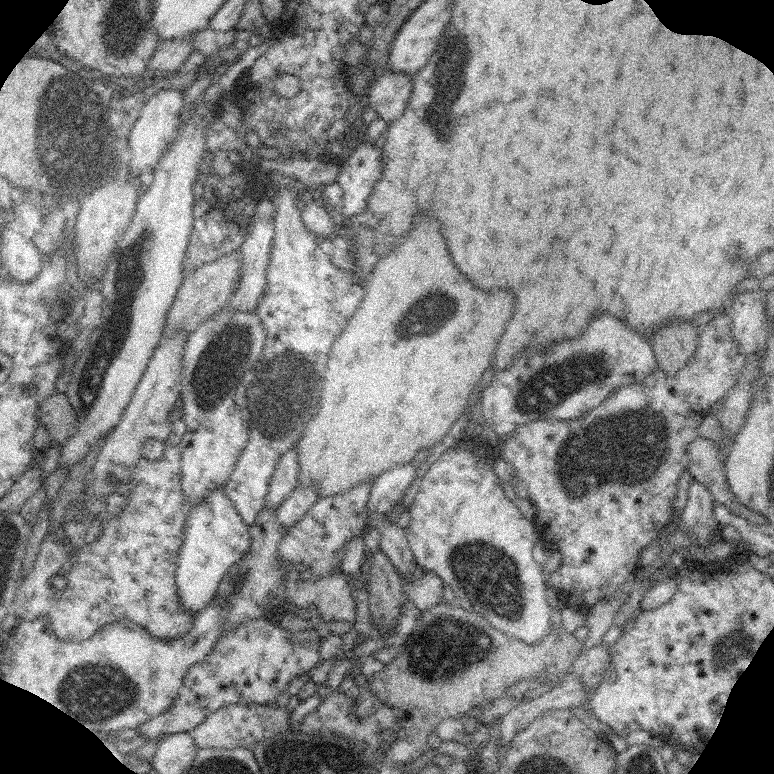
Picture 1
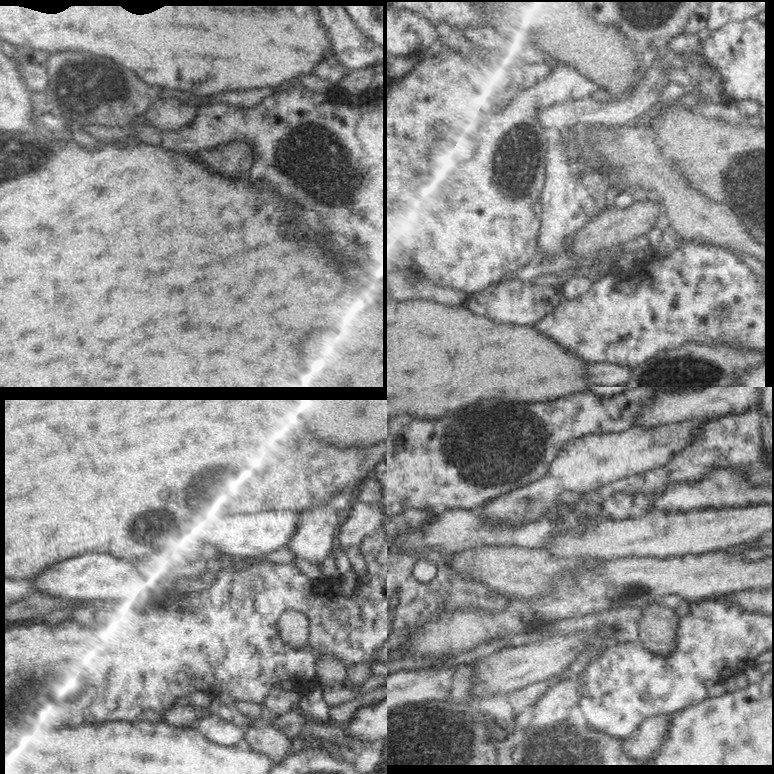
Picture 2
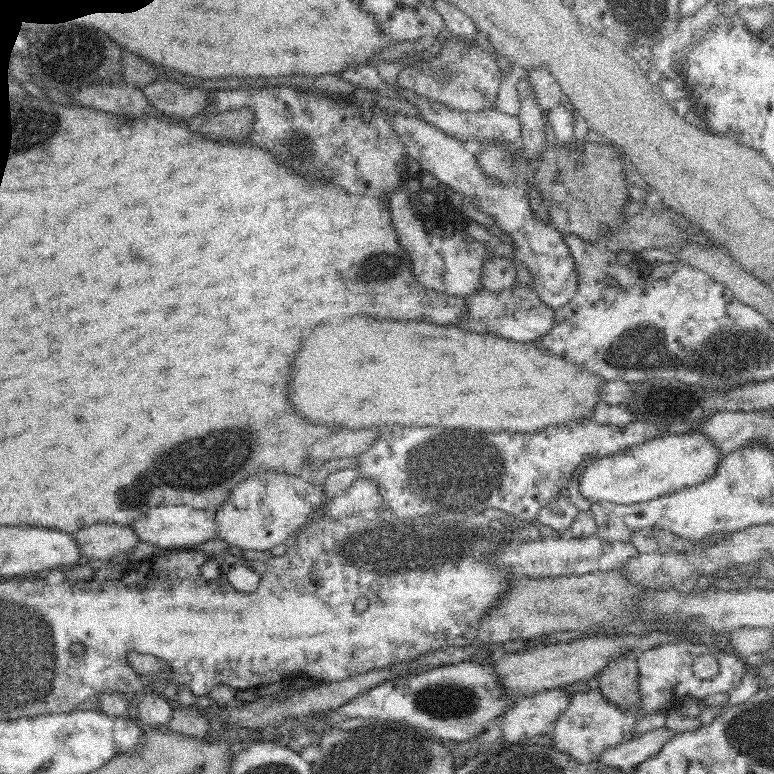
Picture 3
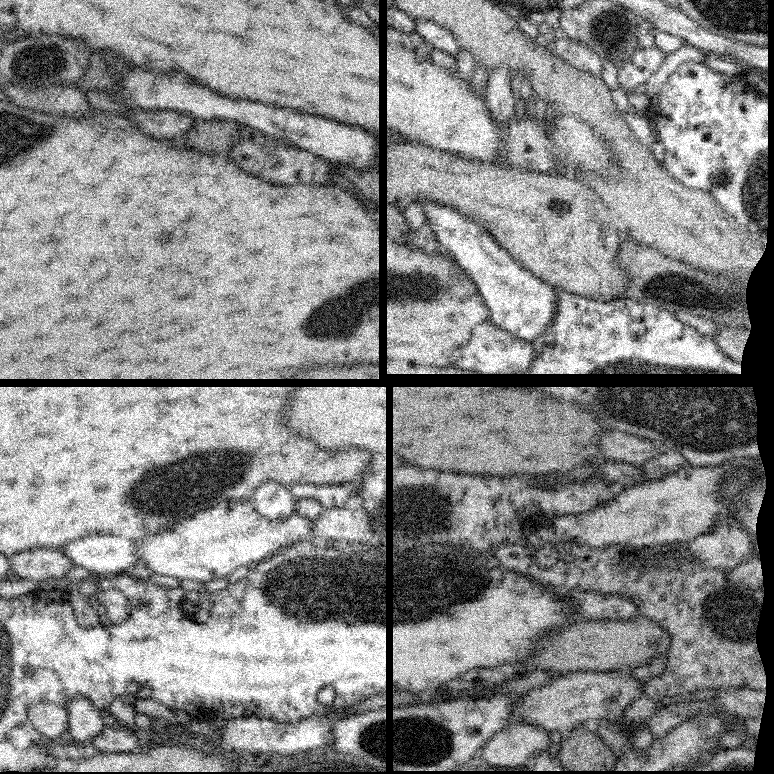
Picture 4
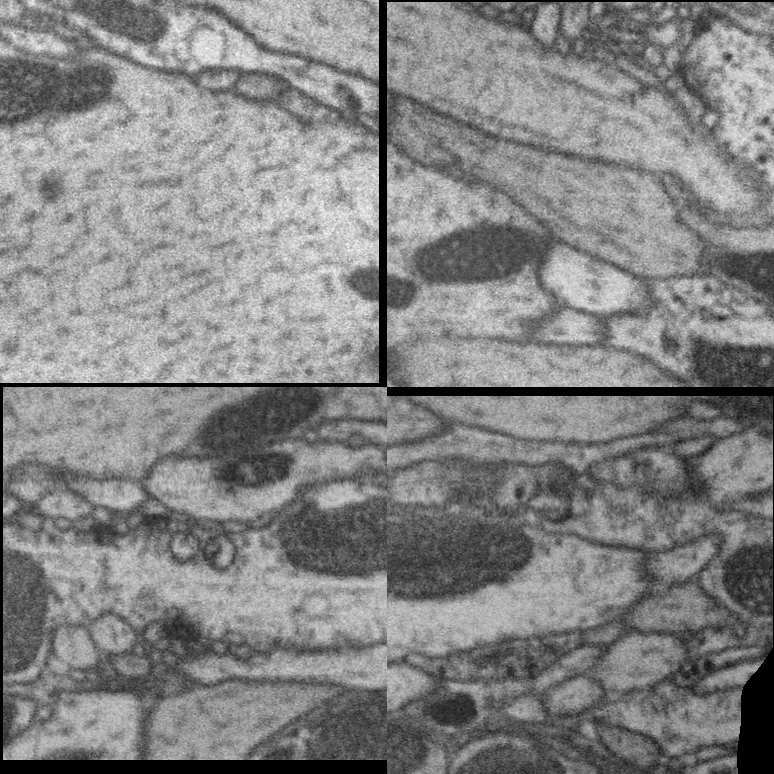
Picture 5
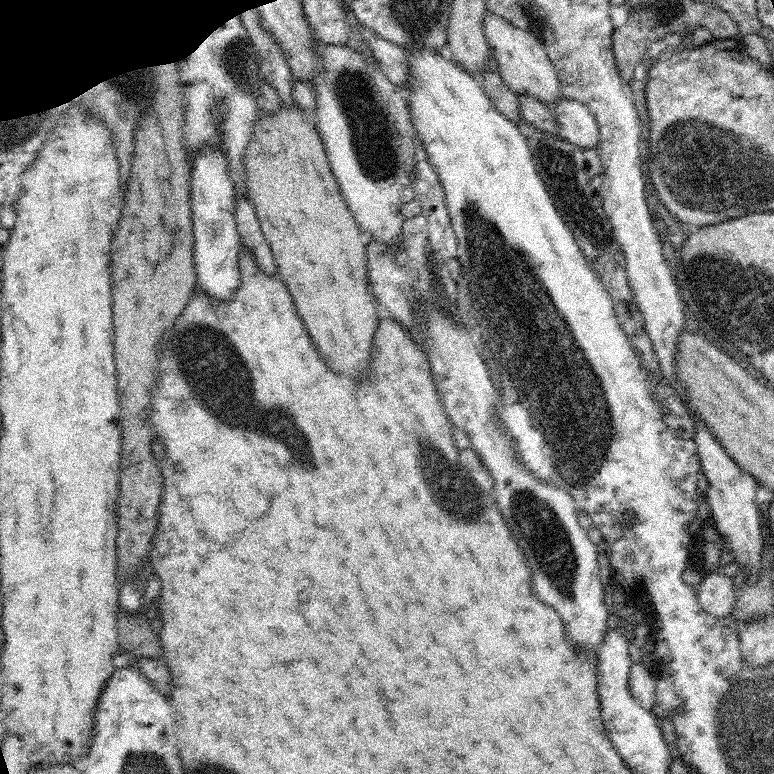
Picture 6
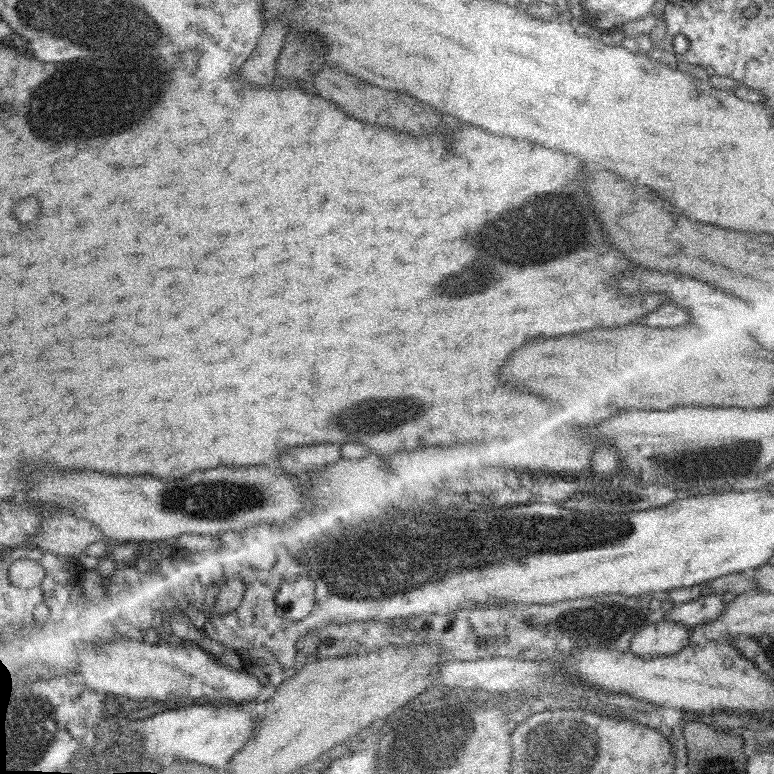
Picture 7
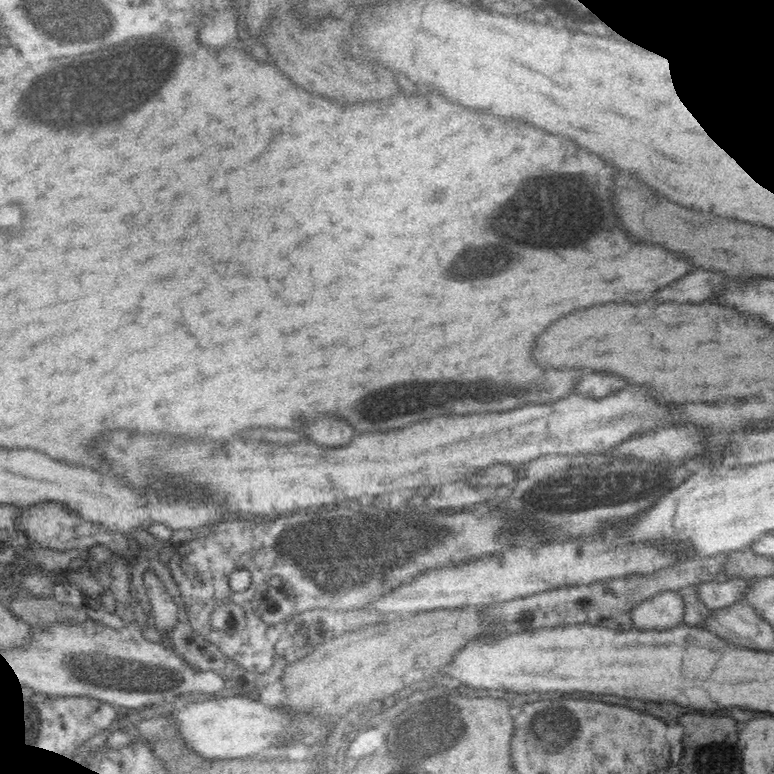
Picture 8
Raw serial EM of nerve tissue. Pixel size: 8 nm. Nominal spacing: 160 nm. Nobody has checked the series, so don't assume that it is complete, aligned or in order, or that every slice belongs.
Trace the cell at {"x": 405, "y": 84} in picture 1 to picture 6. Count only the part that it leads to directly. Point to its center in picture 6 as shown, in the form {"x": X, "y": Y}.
{"x": 641, "y": 682}

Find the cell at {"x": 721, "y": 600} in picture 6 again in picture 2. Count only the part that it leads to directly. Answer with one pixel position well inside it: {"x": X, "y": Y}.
{"x": 213, "y": 729}

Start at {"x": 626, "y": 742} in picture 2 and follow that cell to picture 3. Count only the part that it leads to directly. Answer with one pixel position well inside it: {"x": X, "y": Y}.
{"x": 625, "y": 756}

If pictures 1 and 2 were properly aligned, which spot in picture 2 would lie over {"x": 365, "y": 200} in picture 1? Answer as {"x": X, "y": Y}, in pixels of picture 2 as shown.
{"x": 293, "y": 514}

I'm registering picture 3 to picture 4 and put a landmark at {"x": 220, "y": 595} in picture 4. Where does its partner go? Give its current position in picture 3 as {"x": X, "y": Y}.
{"x": 269, "y": 561}

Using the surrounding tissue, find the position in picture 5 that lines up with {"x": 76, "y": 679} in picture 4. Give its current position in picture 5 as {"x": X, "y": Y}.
{"x": 113, "y": 622}

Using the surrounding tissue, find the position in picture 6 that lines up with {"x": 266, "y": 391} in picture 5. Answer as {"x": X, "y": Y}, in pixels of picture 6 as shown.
{"x": 458, "y": 540}

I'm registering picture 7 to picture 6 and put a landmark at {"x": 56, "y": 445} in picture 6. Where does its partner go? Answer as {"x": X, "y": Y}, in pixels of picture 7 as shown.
{"x": 485, "y": 68}

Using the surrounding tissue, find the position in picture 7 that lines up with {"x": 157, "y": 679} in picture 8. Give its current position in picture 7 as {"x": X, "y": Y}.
{"x": 175, "y": 674}

